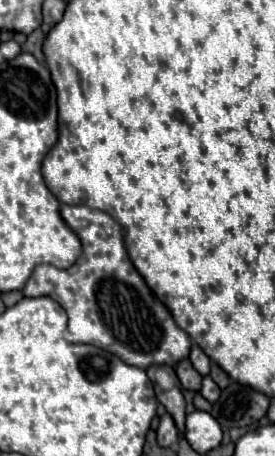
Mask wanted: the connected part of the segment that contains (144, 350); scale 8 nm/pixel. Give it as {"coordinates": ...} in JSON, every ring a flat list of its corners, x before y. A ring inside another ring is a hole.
{"coordinates":[[63,204,61,216,81,238,83,252,67,270,59,270,51,264,37,266,27,280,23,294,31,298,51,296,59,302,71,322,71,334,65,334,65,338,73,344,99,346,143,370,153,364,173,366,187,358,191,340,185,330,175,326,171,312,151,294,151,288,131,264,121,226,107,212,91,210,83,204]]}

